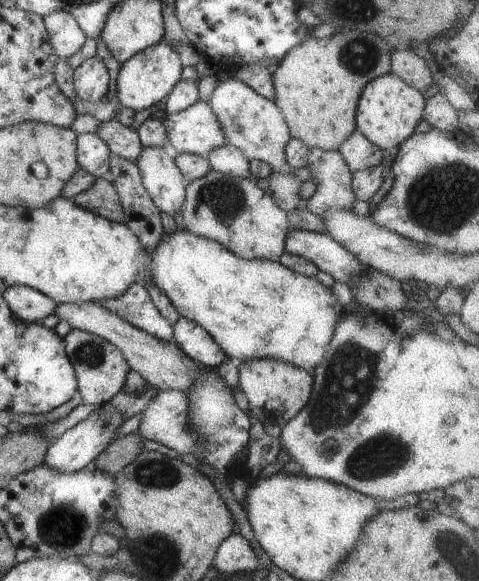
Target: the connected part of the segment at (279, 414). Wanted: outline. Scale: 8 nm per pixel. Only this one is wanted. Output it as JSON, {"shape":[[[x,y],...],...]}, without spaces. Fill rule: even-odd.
{"shape":[[[260,359],[241,363],[238,391],[246,394],[250,415],[258,418],[265,427],[281,426],[307,407],[313,391],[313,375],[294,365],[274,360]]]}

